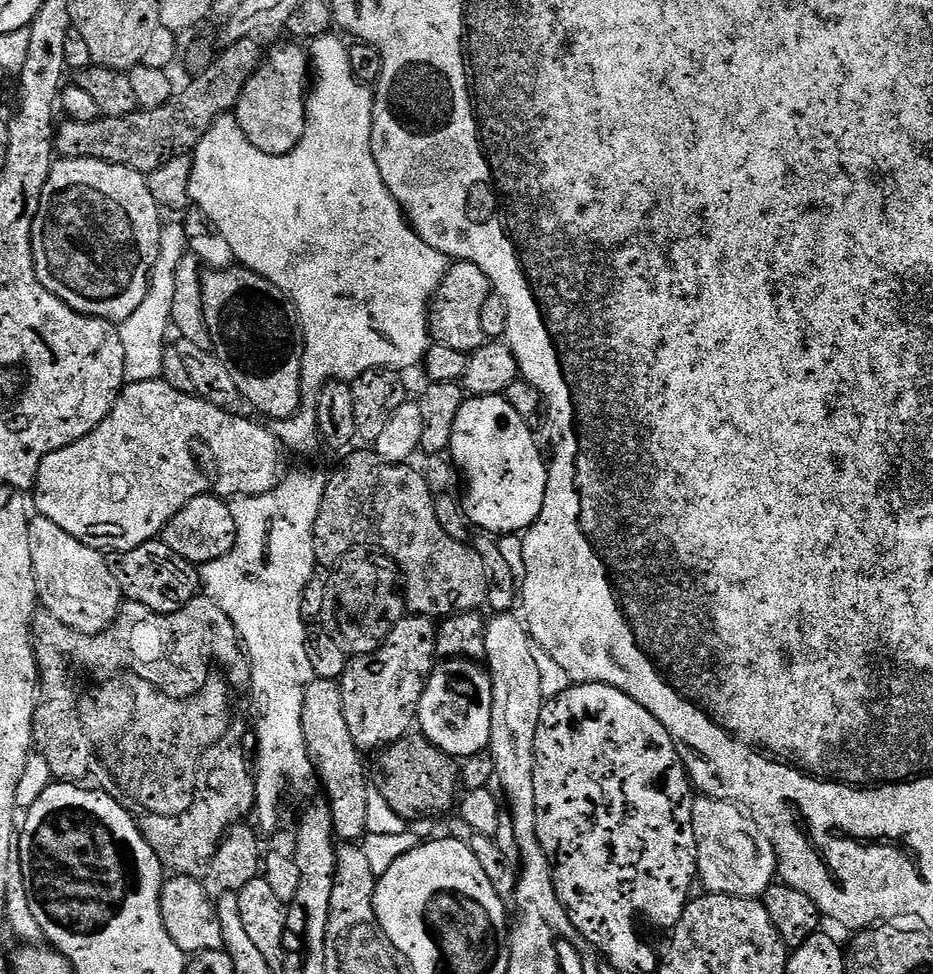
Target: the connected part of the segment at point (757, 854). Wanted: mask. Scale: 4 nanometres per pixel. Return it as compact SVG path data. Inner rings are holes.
M701 795L699 798L693 799L692 802L692 825L694 826L694 842L696 843L696 871L701 881L705 880L707 886L714 892L728 892L731 896L747 896L749 898L763 897L764 891L767 890L778 876L778 865L776 862L776 851L770 846L770 842L766 838L766 834L762 834L762 830L755 824L751 816L741 805L731 800L718 800L715 796Z

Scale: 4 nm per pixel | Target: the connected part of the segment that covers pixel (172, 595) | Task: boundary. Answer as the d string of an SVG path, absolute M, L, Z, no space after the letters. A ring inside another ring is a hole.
M163 539L144 540L129 552L111 557L110 563L114 578L120 584L120 591L129 601L149 606L179 606L197 595L198 584L194 572L188 569L189 561L170 550Z

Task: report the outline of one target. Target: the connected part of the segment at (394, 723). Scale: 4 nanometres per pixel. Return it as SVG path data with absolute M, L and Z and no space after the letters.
M408 614L389 630L381 648L349 659L338 683L346 726L350 726L350 738L357 748L379 750L405 735L411 724L413 727L425 679L438 656L438 628L432 625L432 618L428 614Z

